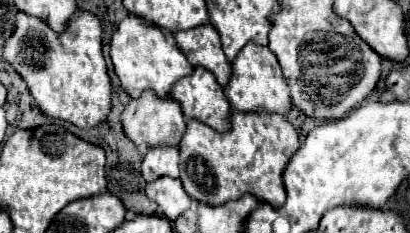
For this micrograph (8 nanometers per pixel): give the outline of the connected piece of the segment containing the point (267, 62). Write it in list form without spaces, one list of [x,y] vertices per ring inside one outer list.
[[[255,43],[245,45],[245,49],[241,49],[237,59],[231,63],[231,67],[233,67],[233,73],[231,73],[231,81],[225,87],[225,95],[233,111],[241,111],[241,113],[267,111],[267,113],[277,113],[277,115],[289,113],[289,109],[293,107],[289,87],[285,85],[277,59],[267,47],[259,47]]]

